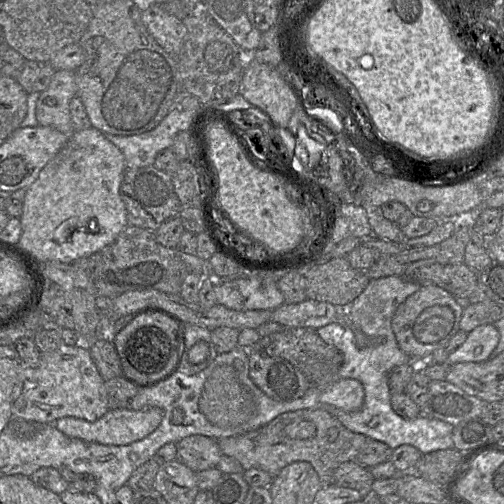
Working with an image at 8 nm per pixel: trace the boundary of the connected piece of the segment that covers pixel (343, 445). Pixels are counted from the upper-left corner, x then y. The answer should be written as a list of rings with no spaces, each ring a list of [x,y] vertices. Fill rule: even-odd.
[[[324,408],[304,409],[283,413],[267,425],[238,436],[217,440],[222,455],[240,463],[243,470],[260,469],[275,477],[287,465],[305,461],[317,472],[323,486],[330,484],[354,489],[363,495],[372,495],[374,477],[370,469],[359,465],[355,459],[367,443],[366,436],[347,429]],[[310,421],[316,426],[316,434],[309,439],[291,439],[285,435],[285,427],[292,422]]]

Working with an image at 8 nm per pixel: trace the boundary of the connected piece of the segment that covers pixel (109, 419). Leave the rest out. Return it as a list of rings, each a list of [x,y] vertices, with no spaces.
[[[131,408],[109,409],[101,418],[94,422],[74,417],[64,417],[55,422],[55,427],[70,438],[80,439],[86,443],[101,445],[124,446],[144,439],[153,433],[161,423],[163,411],[159,408],[133,410]]]

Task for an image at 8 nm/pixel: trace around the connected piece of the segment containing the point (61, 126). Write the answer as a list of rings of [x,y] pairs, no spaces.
[[[56,70],[49,86],[37,99],[36,118],[39,125],[55,128],[66,135],[74,133],[69,104],[75,96],[75,71]]]

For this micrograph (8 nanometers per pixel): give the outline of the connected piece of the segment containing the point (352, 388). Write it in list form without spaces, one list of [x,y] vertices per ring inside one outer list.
[[[345,378],[322,390],[320,403],[347,412],[357,411],[364,402],[363,385],[355,379]]]

